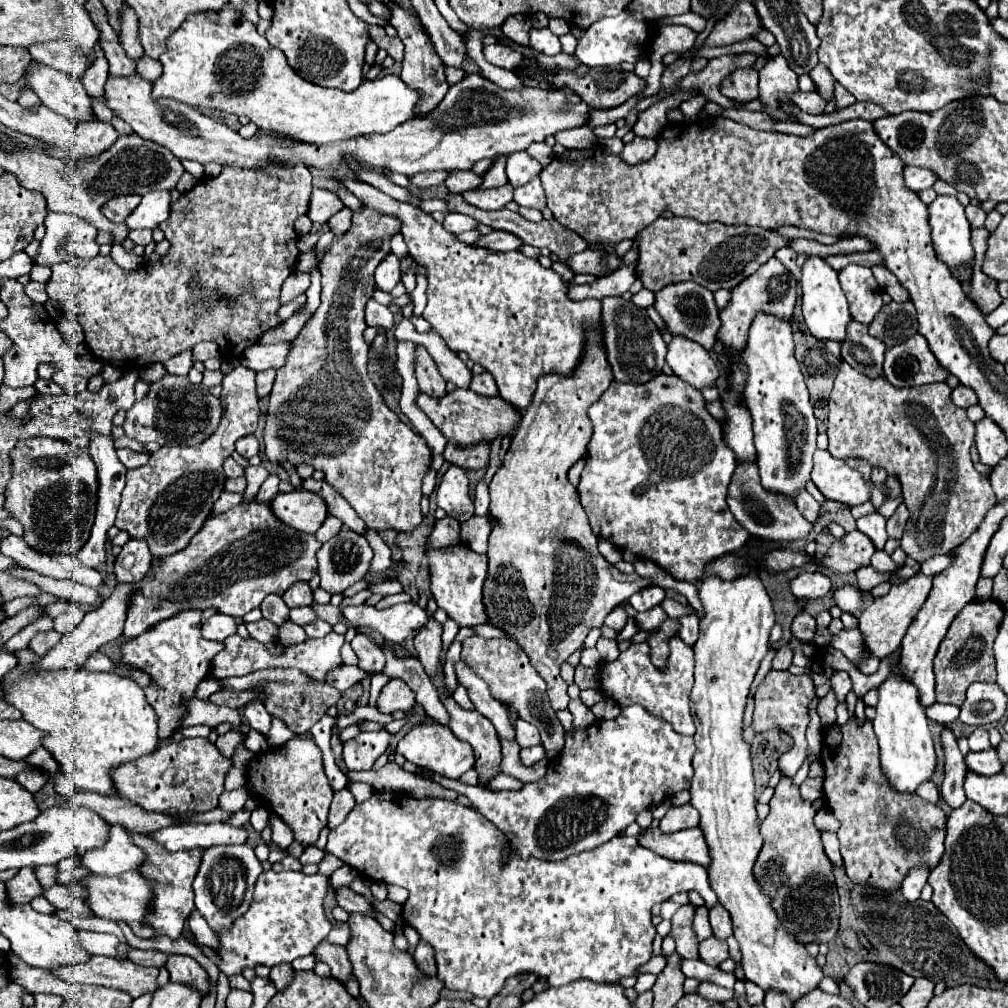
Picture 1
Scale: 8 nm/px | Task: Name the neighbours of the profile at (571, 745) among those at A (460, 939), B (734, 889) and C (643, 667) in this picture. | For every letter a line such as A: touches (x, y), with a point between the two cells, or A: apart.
A: touches (564, 858)
B: touches (691, 762)
C: touches (658, 717)

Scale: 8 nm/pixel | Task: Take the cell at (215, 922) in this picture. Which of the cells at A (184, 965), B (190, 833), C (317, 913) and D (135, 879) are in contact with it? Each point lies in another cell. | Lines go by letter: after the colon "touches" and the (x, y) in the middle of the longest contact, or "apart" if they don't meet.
A: apart
B: touches (225, 844)
C: touches (247, 907)
D: apart

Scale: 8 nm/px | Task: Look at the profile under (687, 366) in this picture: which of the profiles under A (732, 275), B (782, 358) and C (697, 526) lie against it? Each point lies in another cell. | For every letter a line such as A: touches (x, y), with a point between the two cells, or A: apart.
A: apart
B: apart
C: touches (687, 382)

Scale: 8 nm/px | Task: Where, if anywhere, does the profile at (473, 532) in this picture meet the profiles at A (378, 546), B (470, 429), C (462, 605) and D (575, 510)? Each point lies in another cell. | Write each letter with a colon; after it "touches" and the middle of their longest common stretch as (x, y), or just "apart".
A: apart
B: apart
C: touches (471, 549)
D: touches (488, 541)

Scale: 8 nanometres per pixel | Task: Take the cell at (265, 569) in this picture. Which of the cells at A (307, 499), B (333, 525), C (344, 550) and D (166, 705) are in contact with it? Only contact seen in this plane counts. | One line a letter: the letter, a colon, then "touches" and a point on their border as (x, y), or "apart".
A: touches (287, 524)
B: touches (317, 539)
C: touches (316, 557)
D: touches (163, 619)

